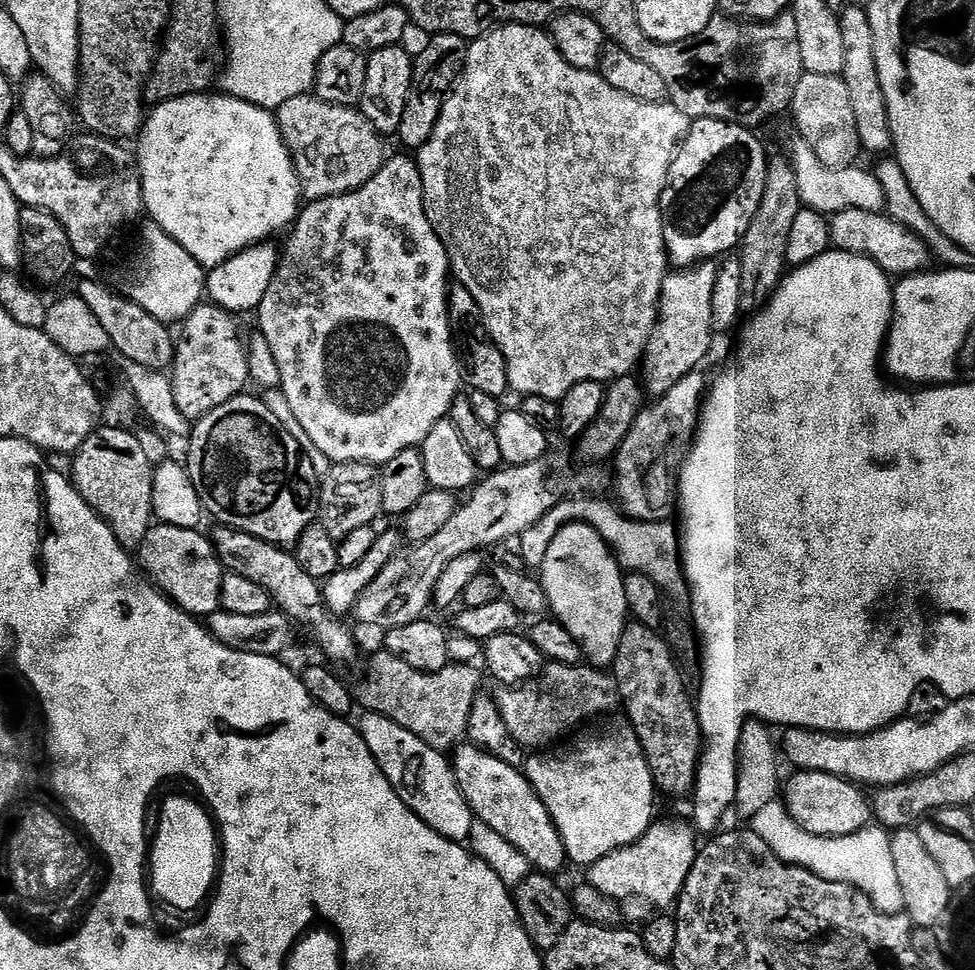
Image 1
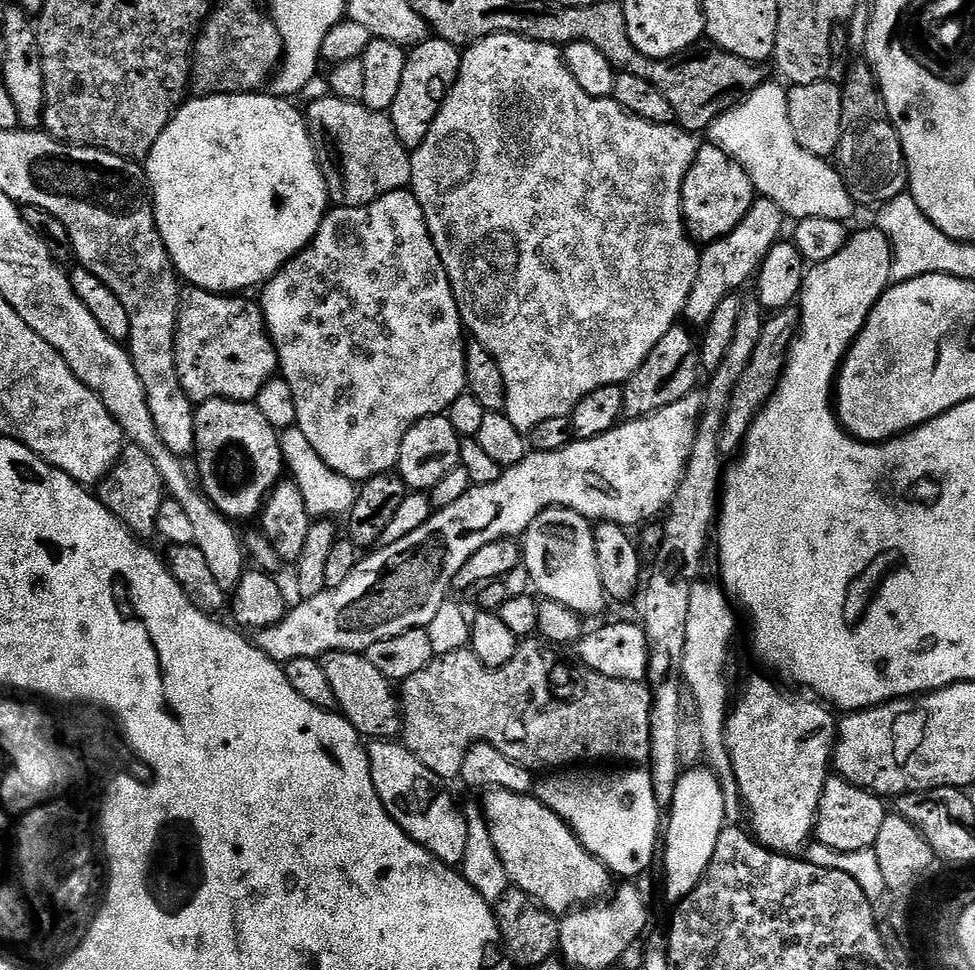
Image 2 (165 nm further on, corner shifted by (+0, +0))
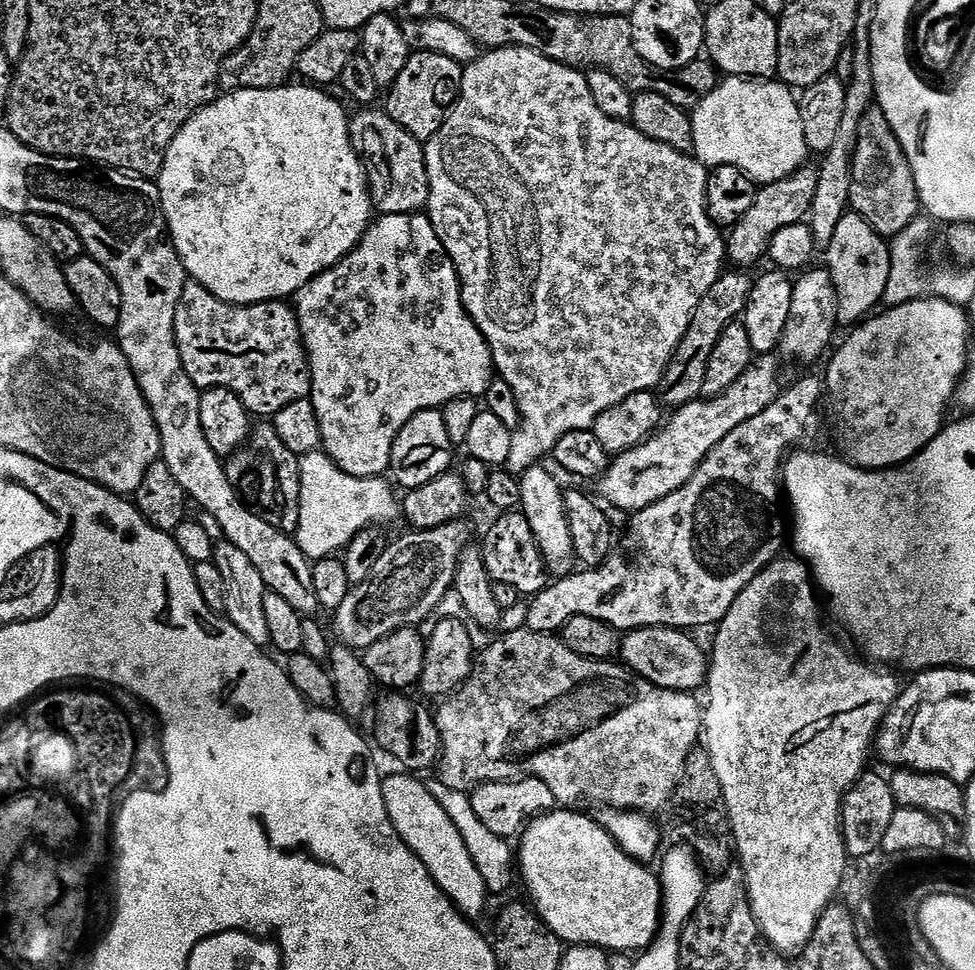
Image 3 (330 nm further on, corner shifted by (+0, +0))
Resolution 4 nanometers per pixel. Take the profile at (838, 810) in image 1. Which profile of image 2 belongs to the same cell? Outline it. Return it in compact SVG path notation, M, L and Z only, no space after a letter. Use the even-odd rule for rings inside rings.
M830 778L824 783L824 793L820 799L820 808L816 811L815 839L822 846L839 852L867 852L875 849L878 842L878 834L882 831L882 824L890 815L889 809L884 809L885 801L875 792L868 792L849 780Z

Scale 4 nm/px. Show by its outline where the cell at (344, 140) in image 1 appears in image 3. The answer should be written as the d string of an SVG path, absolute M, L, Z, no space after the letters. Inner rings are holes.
M364 106L348 121L350 138L368 175L368 192L372 195L373 209L379 215L420 214L428 206L428 171L424 144L402 130L398 122L388 117L387 111Z

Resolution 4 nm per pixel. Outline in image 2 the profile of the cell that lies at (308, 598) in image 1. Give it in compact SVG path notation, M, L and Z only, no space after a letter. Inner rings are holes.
M327 652L322 663L341 715L361 737L368 740L395 739L401 733L403 715L397 691L393 683L369 662L367 655L358 652Z

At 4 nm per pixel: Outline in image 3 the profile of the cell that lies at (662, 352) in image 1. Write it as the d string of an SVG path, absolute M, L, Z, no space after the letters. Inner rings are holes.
M805 166L797 170L793 176L782 178L778 182L757 187L754 206L742 214L737 224L732 225L726 236L726 256L732 260L737 269L751 269L751 264L756 264L767 257L768 247L778 234L778 230L786 230L786 226L805 223L812 203L814 190L818 190L818 171L815 167Z

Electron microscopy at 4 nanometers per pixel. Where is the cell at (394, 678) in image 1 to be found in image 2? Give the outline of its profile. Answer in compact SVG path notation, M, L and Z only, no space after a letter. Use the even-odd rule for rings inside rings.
M528 638L523 641L520 645L520 649L514 654L514 658L510 660L510 662L506 662L506 666L502 666L501 668L487 668L483 662L480 661L474 653L471 652L468 648L463 648L462 650L458 650L454 654L442 654L441 656L433 655L432 661L428 663L422 670L418 670L418 674L410 674L410 678L406 678L402 681L398 688L398 697L399 697L399 705L400 711L403 715L403 729L402 729L402 743L405 748L410 749L414 754L414 758L418 758L418 762L422 762L422 766L426 766L426 770L434 770L434 774L438 774L443 780L446 782L452 782L452 779L455 781L457 777L460 775L460 771L462 770L462 758L466 758L466 750L470 750L470 746L474 746L475 744L489 744L490 746L494 746L498 750L502 750L502 754L506 754L506 758L514 758L514 762L518 762L522 766L526 766L527 768L533 770L539 770L539 768L548 768L544 770L564 770L569 766L576 766L579 760L620 760L616 762L623 762L628 766L644 766L649 763L652 759L652 738L650 736L650 720L652 718L652 694L651 691L643 683L635 684L634 682L622 682L618 678L606 678L606 674L598 674L594 670L590 670L589 668L585 668L583 664L579 662L573 662L571 664L570 661L564 660L563 651L557 650L553 645L539 639L539 638Z

